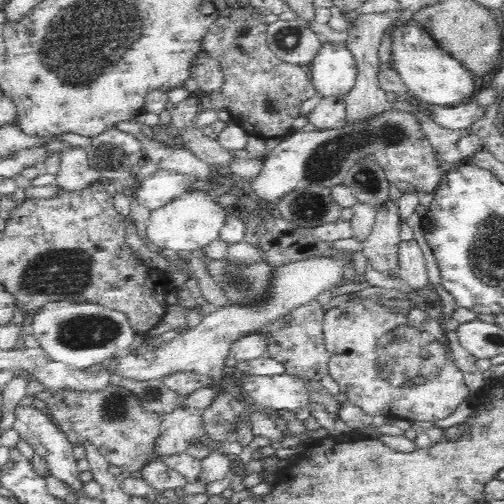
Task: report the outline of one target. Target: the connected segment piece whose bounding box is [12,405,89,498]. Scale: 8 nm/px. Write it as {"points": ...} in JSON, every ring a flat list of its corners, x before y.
{"points":[[16,406,15,423,13,424,13,437,22,438,33,447,35,453,44,457,49,466,49,472,70,488,76,498,89,498,84,492,84,482,80,480,78,461,74,459,74,444,67,439,63,431,54,423,48,414,36,409,34,406]]}

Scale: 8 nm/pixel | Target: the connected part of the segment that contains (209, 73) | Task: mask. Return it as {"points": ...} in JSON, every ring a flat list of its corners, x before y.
{"points":[[203,51,193,61,191,77,197,81,199,90,209,94,221,92,225,84,225,75,219,63]]}

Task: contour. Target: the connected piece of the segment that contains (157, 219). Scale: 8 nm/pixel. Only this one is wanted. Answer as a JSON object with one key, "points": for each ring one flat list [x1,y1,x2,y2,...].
{"points":[[189,188,168,206,150,213,146,221,146,234,152,240,152,244,158,246,160,250,172,250,177,253,180,253,180,250,194,252,194,250,203,249,219,237,219,230,229,211,231,210,224,209,217,204,215,197,210,194]]}

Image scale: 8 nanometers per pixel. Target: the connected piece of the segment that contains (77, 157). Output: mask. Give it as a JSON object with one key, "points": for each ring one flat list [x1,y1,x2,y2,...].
{"points":[[76,147,74,151,63,151,61,168,55,179,62,191,74,193,90,185,94,185,100,178,94,173,85,154,85,149]]}

